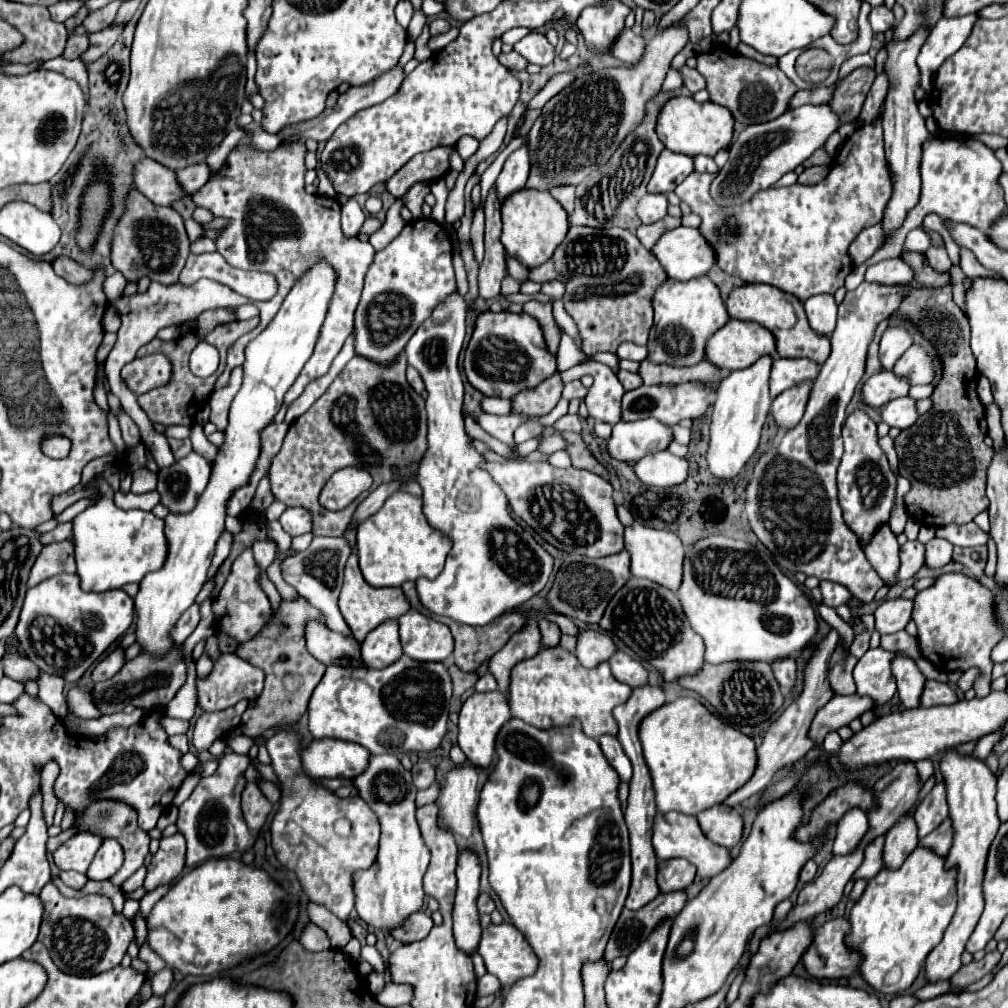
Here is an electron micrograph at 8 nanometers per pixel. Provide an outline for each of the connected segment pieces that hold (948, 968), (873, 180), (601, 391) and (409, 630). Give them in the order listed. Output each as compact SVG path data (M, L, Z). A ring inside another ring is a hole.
M945 751L941 761L941 773L947 787L947 805L949 805L949 819L953 823L953 843L945 857L947 869L957 869L957 911L945 929L943 941L927 955L925 973L931 983L945 981L961 967L961 953L965 951L965 943L973 933L981 913L983 913L983 875L985 875L985 861L989 847L997 835L999 819L997 819L997 781L987 769L987 765L979 759L957 755Z
M883 105L875 123L861 125L845 141L829 175L817 185L795 183L791 187L771 187L759 191L742 205L721 207L709 193L717 173L693 171L675 193L701 217L699 233L713 247L717 265L725 273L741 277L745 283L767 283L795 295L799 301L823 293L833 295L844 286L845 275L853 267L849 257L851 241L865 227L881 221L883 207L891 197L881 117ZM733 211L737 233L733 233Z
M587 361L561 373L563 383L591 375L595 381L585 395L585 405L595 421L615 425L621 421L621 397L625 393L617 375L601 363Z
M409 609L399 619L403 653L415 661L447 661L453 653L453 639L447 625Z

